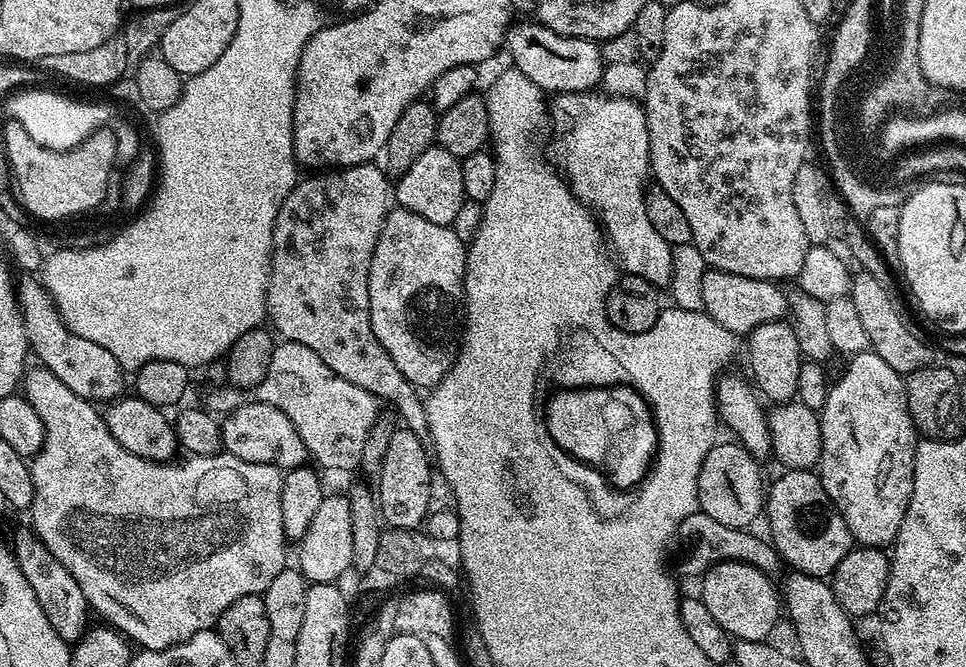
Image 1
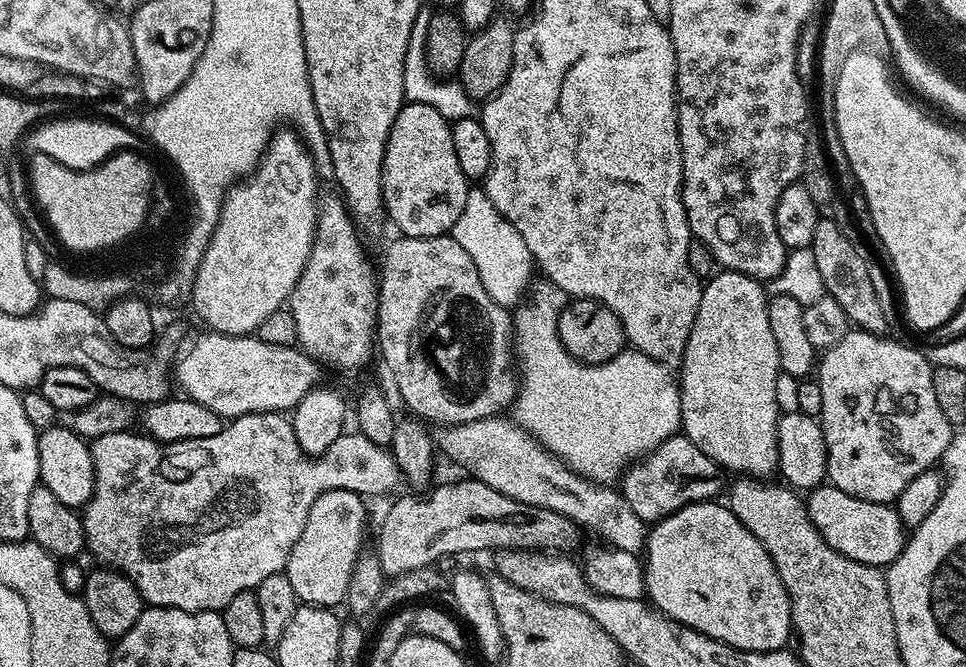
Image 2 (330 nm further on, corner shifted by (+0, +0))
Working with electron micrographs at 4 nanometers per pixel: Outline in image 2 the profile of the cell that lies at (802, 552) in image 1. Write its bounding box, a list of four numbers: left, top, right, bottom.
[806,482,906,569]

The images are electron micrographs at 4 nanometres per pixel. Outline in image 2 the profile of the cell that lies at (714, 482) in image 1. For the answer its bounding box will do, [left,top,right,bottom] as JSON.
[622,434,726,522]

